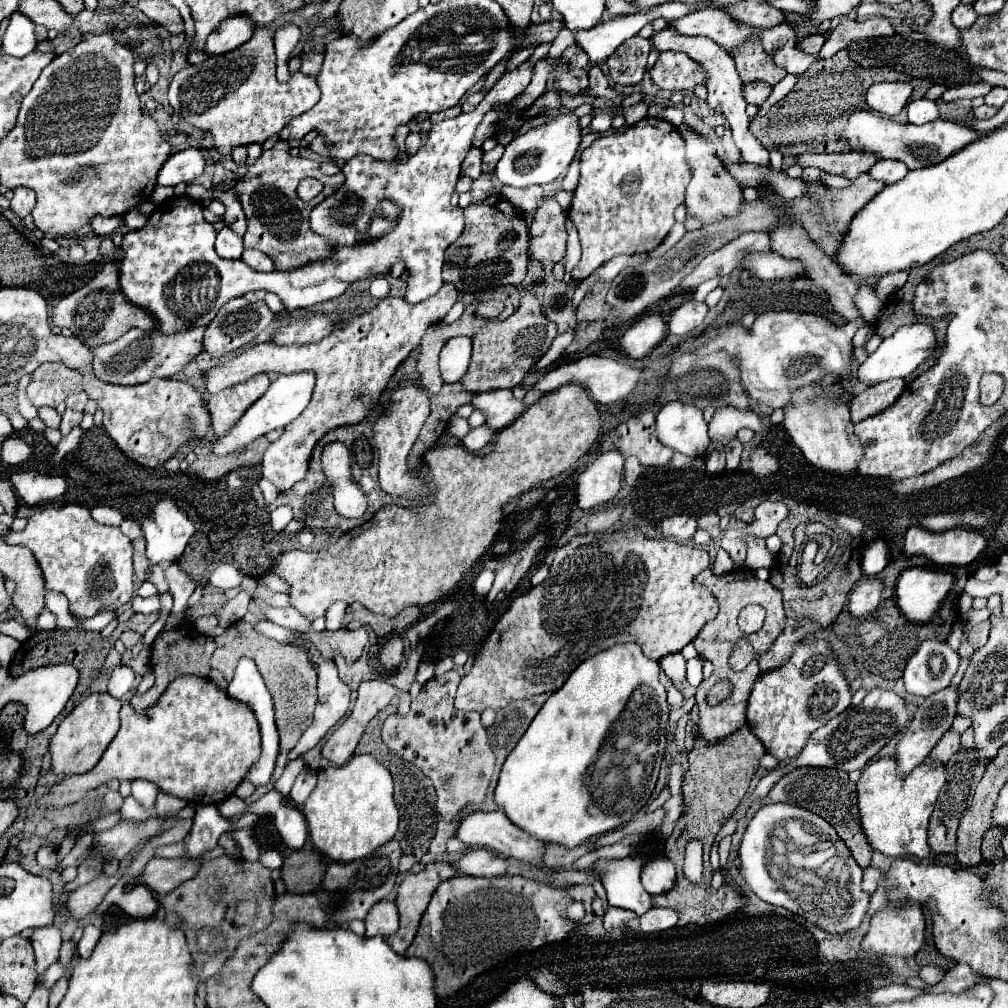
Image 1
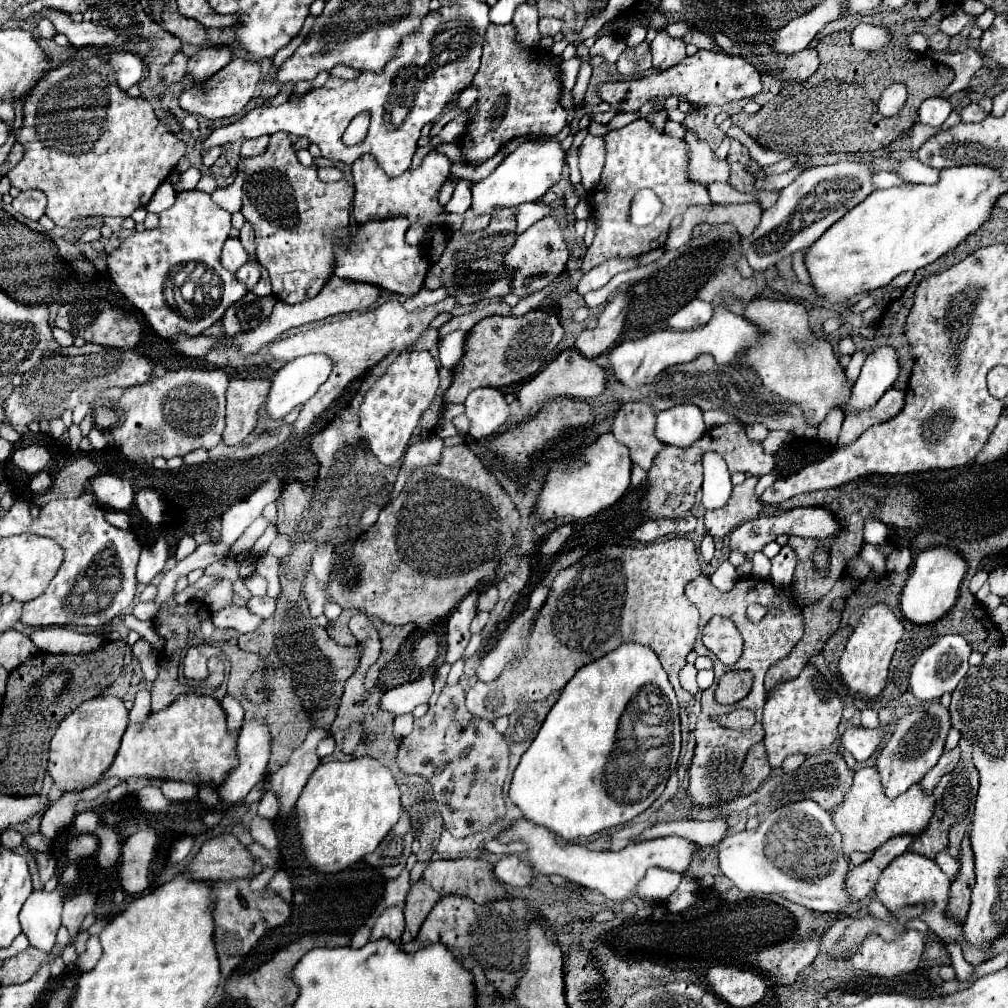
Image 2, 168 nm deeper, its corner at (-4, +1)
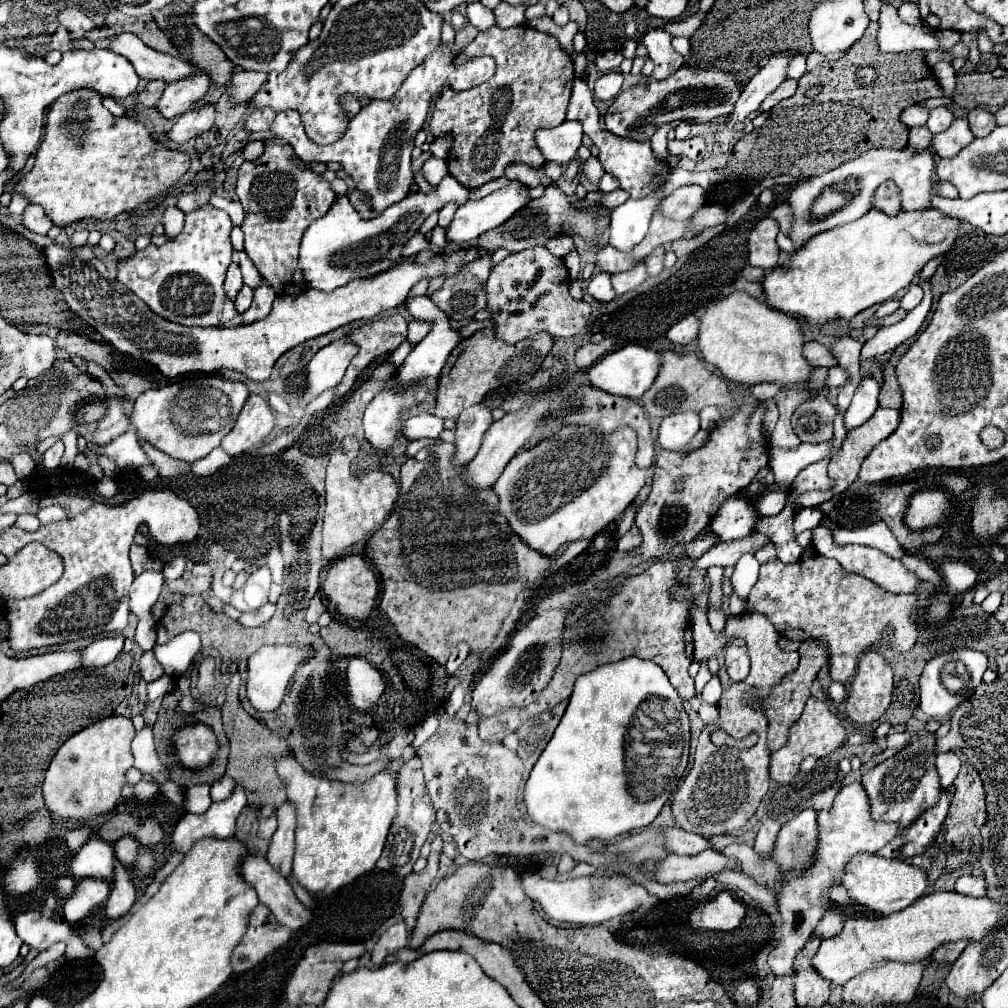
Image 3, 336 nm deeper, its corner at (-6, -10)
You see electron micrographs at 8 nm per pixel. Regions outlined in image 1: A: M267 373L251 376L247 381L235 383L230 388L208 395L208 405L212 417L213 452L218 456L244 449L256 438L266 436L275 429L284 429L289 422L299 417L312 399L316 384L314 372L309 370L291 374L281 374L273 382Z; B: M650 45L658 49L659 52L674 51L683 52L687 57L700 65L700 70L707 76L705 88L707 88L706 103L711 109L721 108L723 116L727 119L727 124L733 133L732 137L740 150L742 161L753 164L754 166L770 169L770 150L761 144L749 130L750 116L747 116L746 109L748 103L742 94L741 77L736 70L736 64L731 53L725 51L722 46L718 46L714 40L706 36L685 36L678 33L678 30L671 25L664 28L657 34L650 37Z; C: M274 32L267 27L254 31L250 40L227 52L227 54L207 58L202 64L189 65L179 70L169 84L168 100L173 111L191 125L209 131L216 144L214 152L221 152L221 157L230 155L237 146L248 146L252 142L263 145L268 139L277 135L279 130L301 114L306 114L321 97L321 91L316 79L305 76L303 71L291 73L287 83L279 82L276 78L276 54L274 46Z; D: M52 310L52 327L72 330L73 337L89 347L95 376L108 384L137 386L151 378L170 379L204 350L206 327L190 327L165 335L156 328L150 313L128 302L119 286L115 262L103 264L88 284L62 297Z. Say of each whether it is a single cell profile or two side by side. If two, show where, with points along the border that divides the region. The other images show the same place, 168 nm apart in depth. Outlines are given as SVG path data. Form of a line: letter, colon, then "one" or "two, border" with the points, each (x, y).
A: two, border (270, 382), (267, 389), (242, 414), (238, 422), (225, 435), (215, 438)
B: one
C: one
D: two, border (155, 327), (149, 331), (132, 327), (113, 341), (89, 348)

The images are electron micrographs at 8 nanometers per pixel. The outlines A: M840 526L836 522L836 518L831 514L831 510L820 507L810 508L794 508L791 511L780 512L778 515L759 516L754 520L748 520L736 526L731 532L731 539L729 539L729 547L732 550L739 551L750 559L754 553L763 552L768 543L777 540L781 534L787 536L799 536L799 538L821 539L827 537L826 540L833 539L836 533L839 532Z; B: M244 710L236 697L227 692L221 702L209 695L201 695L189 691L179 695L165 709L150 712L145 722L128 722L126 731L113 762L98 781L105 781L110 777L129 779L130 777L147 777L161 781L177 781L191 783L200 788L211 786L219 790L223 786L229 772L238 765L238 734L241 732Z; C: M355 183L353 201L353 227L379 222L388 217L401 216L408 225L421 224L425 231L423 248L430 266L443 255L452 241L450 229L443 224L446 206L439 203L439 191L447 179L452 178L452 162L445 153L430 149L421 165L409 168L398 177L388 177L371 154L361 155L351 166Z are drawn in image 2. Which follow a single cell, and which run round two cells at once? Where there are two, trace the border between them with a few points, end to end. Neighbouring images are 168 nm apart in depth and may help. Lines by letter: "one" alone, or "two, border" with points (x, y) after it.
A: one
B: two, border (221, 702), (220, 705), (226, 717), (227, 727), (237, 734)
C: one

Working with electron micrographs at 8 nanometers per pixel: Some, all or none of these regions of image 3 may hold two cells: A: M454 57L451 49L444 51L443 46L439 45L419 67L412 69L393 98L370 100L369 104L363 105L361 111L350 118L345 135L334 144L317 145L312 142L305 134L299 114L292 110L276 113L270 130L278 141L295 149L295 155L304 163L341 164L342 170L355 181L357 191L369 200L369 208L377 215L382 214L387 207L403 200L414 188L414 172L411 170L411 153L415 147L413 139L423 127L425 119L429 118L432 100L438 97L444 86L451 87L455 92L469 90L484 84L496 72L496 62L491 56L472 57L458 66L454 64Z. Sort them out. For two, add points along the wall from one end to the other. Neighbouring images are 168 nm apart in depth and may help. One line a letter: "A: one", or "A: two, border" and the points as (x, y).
A: one

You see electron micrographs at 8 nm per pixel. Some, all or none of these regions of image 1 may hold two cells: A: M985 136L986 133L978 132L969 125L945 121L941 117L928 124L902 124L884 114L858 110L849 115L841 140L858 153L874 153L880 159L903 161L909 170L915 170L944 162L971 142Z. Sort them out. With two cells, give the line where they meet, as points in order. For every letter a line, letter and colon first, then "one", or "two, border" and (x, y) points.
A: one

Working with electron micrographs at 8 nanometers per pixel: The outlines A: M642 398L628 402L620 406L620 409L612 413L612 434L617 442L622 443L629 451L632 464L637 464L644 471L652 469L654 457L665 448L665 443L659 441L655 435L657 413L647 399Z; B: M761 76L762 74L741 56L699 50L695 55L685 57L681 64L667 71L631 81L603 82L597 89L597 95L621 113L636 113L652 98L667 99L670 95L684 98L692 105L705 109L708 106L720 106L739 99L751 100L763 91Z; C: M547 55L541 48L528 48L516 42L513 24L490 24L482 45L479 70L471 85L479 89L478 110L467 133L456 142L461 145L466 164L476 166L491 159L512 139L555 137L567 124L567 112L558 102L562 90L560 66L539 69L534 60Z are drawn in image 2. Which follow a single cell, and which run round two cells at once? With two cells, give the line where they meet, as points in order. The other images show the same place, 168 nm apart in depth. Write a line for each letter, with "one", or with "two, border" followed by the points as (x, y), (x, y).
A: one
B: one
C: one

